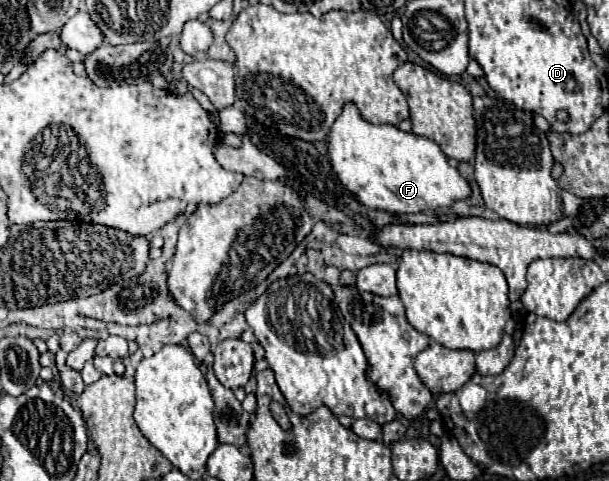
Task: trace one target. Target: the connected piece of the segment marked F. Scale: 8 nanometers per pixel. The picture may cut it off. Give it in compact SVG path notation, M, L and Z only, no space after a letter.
M345 103L341 115L329 129L329 139L325 139L325 143L331 167L337 173L341 185L351 191L351 195L365 207L383 209L389 213L437 211L437 207L449 207L453 201L467 199L471 195L469 183L459 175L455 167L449 165L447 157L435 141L419 137L415 133L405 133L393 125L373 125L359 115L355 103Z

